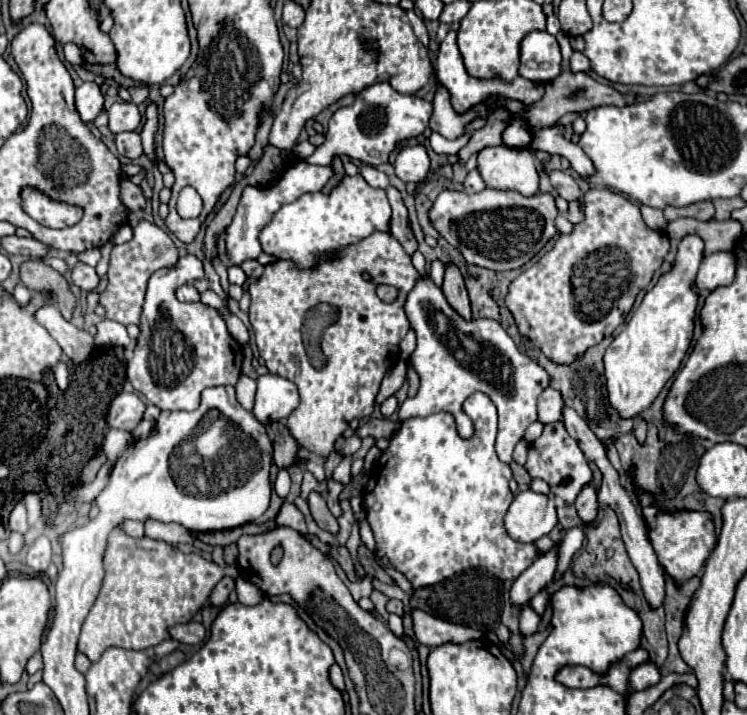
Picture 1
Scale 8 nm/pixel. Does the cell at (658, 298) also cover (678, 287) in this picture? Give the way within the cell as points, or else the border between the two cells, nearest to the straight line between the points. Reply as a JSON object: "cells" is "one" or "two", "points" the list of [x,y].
{"cells":"one","points":[[669,298]]}

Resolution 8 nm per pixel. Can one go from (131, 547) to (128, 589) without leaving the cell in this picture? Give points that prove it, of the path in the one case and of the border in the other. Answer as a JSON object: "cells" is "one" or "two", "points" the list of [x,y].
{"cells":"one","points":[[131,568]]}

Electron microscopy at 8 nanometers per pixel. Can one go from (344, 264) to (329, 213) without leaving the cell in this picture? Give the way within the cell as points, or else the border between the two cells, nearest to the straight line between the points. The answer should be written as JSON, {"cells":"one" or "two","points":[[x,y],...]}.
{"cells":"two","points":[[305,270],[317,268],[323,262],[330,262],[345,247],[357,244],[360,240],[364,240],[364,238],[376,232]]}

